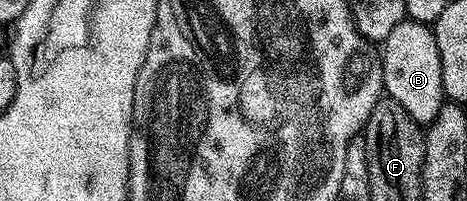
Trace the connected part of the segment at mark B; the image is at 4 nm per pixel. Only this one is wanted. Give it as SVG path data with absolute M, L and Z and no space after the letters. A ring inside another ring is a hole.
M405 20L381 43L383 88L390 101L401 104L414 122L430 124L445 105L441 84L441 52L437 52L434 29L421 22Z

